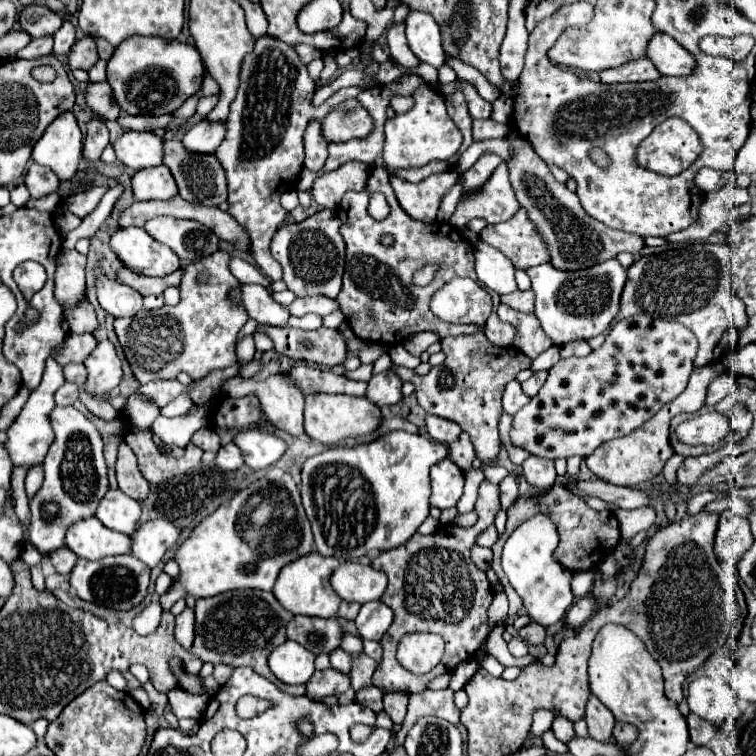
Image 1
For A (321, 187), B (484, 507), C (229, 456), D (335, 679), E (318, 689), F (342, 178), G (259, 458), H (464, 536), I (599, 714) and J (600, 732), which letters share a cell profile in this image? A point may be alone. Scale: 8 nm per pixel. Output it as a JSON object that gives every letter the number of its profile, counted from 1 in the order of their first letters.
{"A":1,"B":2,"C":3,"D":4,"E":4,"F":1,"G":5,"H":2,"I":6,"J":6}

